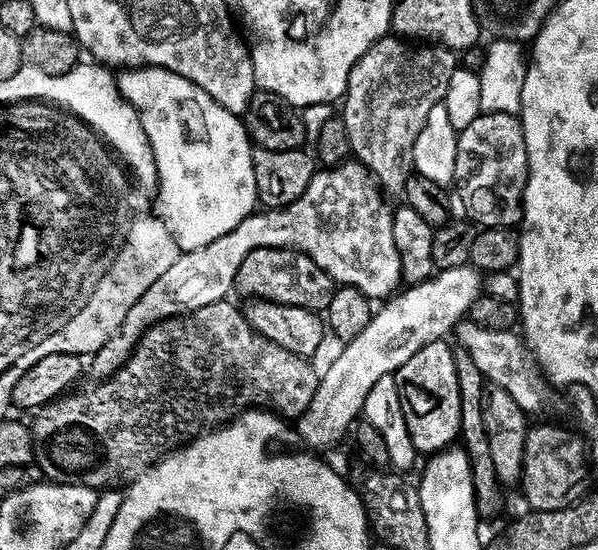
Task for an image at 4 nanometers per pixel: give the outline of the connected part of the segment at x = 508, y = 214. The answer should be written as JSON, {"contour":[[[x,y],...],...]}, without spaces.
{"contour":[[[479,112],[458,132],[453,188],[459,191],[476,225],[509,228],[523,218],[523,191],[527,185],[527,151],[523,121],[514,112]]]}

